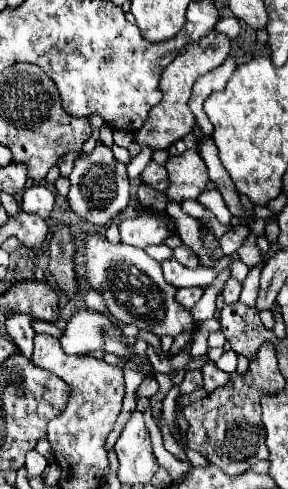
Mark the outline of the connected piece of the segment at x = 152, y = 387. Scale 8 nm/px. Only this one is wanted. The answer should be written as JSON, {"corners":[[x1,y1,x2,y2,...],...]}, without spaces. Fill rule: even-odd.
{"corners":[[145,377,143,383,139,385,139,389,135,391,135,397,137,397,137,399,141,399,141,397,151,397,151,395,155,395,157,391,159,391,157,379,155,379,155,377]]}

